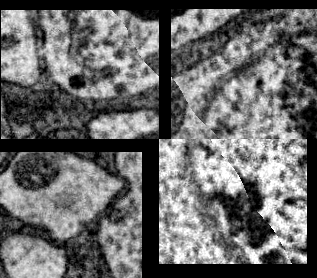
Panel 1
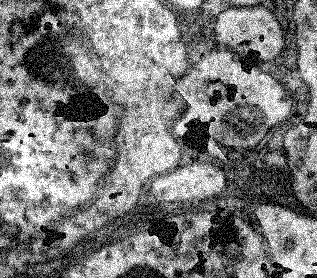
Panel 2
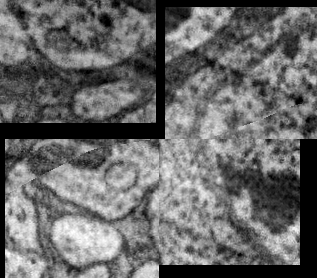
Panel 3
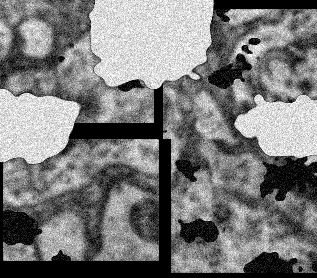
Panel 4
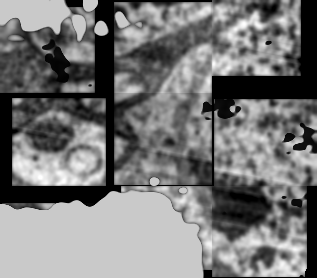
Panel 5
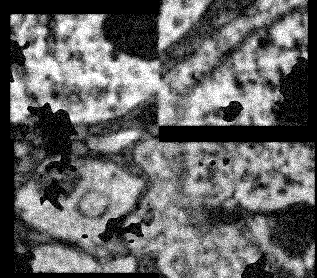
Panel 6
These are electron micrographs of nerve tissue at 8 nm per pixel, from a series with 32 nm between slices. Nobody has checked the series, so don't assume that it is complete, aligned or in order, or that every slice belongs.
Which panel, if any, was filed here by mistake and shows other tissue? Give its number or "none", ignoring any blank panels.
none

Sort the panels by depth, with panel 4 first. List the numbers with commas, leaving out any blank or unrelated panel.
4, 1, 2, 6, 3, 5

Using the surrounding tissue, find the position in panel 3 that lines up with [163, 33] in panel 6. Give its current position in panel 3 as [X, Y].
[191, 36]

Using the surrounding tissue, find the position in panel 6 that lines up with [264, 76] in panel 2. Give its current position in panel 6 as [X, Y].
[46, 227]

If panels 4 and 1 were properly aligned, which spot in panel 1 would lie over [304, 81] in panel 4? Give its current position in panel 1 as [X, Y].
[110, 25]

